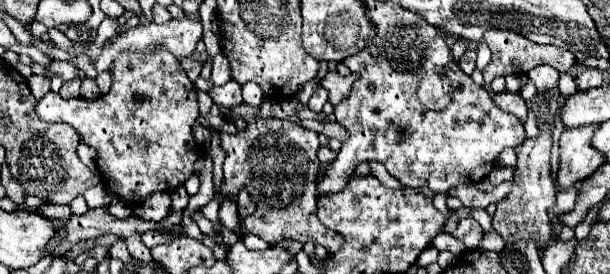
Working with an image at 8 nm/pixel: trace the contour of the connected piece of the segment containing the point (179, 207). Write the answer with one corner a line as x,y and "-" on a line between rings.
183,185
178,186
174,190
181,190
181,196
178,193
171,193
171,199
172,199
172,205
171,210
172,211
182,211
184,210
189,202
189,195
187,194
185,188

